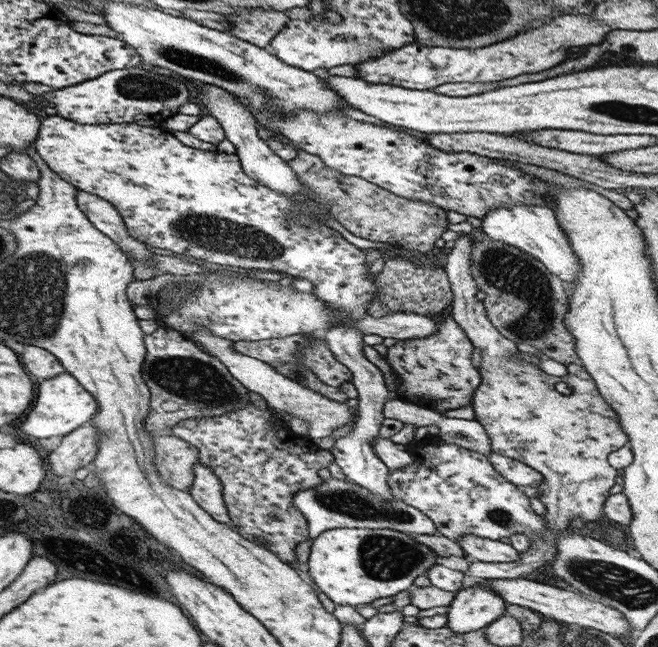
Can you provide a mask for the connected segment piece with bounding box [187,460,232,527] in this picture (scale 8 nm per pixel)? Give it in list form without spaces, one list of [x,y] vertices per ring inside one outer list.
[[[199,460],[193,462],[193,482],[187,493],[215,522],[232,526],[222,499],[221,482]]]

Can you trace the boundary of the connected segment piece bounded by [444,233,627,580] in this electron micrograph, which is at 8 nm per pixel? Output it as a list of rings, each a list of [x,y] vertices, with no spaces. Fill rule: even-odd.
[[[465,233],[453,240],[453,246],[446,257],[447,264],[444,266],[444,272],[452,293],[452,302],[448,311],[453,321],[465,332],[470,345],[480,350],[480,381],[479,385],[473,389],[470,401],[475,413],[474,419],[484,428],[489,444],[491,444],[491,453],[499,453],[501,456],[518,460],[543,476],[541,485],[537,485],[535,498],[545,506],[543,518],[547,523],[545,523],[545,531],[537,535],[539,539],[531,540],[529,547],[520,554],[517,562],[484,563],[472,560],[469,561],[467,570],[462,574],[487,580],[514,579],[531,574],[545,562],[553,560],[557,553],[555,538],[571,529],[569,520],[579,518],[591,524],[603,519],[603,502],[607,500],[609,488],[615,484],[614,478],[618,474],[614,468],[609,466],[606,458],[610,452],[626,444],[627,435],[625,431],[621,431],[617,414],[599,395],[593,379],[581,365],[567,364],[565,365],[567,373],[564,376],[551,376],[538,369],[536,365],[515,360],[515,353],[520,352],[522,348],[516,348],[515,343],[506,340],[496,332],[491,321],[487,319],[482,302],[475,300],[476,285],[470,270],[472,244],[473,239]],[[557,382],[565,382],[570,387],[569,395],[561,394],[553,389],[553,385]]]

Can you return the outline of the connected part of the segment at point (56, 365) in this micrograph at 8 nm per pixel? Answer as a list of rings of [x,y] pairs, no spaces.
[[[25,344],[23,353],[17,358],[28,374],[35,376],[35,378],[41,378],[42,381],[59,376],[64,372],[60,362],[50,352],[37,346]]]

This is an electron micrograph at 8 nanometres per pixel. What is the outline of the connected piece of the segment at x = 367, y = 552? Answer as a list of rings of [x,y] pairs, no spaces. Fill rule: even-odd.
[[[333,528],[325,530],[312,539],[307,558],[307,579],[313,582],[317,593],[325,594],[335,606],[368,605],[377,598],[394,596],[401,590],[407,590],[413,579],[420,574],[426,574],[427,569],[435,563],[436,555],[427,546],[414,542],[409,533],[389,529],[369,528]]]

